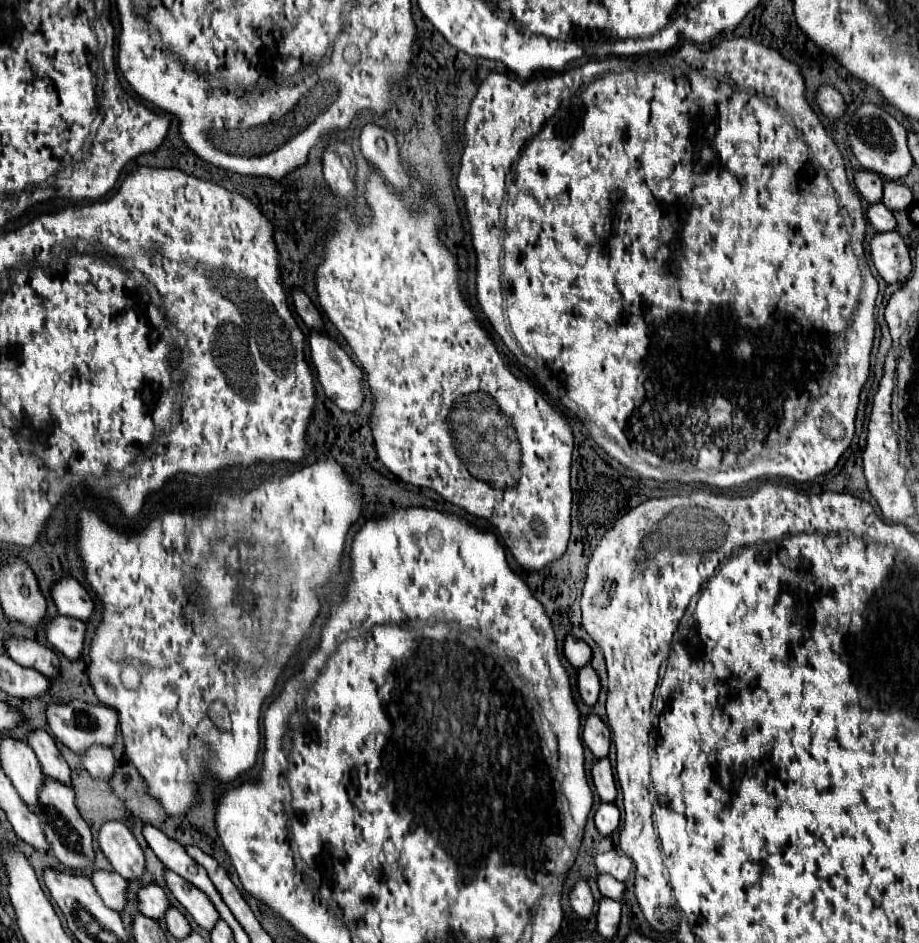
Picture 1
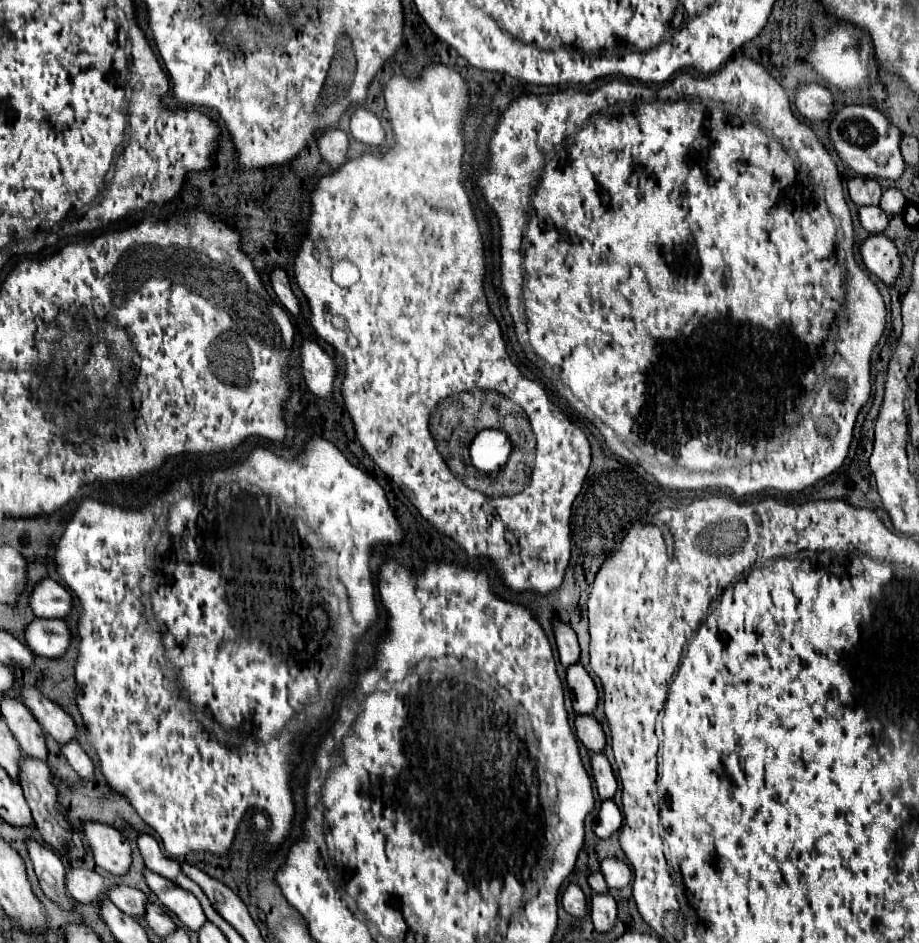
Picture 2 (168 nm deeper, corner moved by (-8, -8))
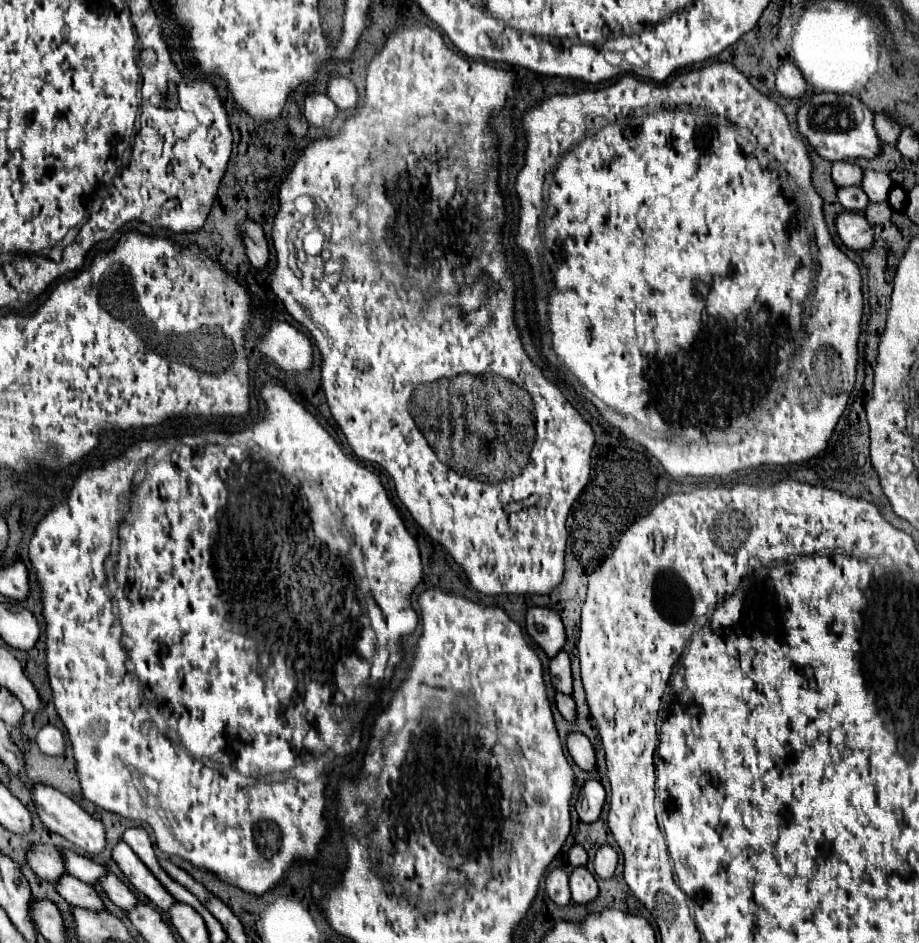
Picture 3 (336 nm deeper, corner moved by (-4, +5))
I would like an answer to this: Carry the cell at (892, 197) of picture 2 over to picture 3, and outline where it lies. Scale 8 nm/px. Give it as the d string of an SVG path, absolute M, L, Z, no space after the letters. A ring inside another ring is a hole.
M866 172L862 180L862 188L868 194L870 202L886 202L894 184L886 172Z

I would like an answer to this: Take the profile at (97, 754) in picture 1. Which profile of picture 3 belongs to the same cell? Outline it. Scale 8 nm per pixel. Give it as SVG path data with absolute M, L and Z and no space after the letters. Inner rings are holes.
M46 724L38 736L36 736L36 742L38 742L38 748L44 752L44 754L52 754L52 756L62 756L66 754L66 740L64 740L64 734L52 726L52 724Z

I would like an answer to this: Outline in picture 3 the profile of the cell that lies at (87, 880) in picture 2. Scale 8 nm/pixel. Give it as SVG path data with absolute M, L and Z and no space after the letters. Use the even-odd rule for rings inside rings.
M34 844L28 850L26 858L28 858L28 866L36 872L36 876L48 882L56 882L66 874L64 858L52 844Z

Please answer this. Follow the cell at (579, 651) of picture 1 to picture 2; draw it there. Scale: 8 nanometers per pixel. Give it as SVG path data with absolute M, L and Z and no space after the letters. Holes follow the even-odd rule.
M558 619L552 621L552 629L554 629L554 639L556 639L560 663L564 667L570 667L580 657L580 647L578 647L576 633L568 625L564 625L562 621L558 621Z

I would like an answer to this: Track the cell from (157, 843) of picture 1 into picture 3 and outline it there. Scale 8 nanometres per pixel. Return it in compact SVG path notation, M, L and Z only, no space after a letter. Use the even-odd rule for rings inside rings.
M132 826L124 832L122 840L134 850L134 854L148 866L148 870L158 878L158 880L172 880L168 876L168 872L164 872L164 868L158 864L158 858L154 854L154 848L152 848L152 840L148 836L148 832L140 826Z

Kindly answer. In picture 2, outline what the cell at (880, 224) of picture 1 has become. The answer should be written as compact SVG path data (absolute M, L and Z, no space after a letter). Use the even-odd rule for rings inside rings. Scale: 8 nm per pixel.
M860 207L858 219L868 233L880 233L888 225L888 215L880 207Z

